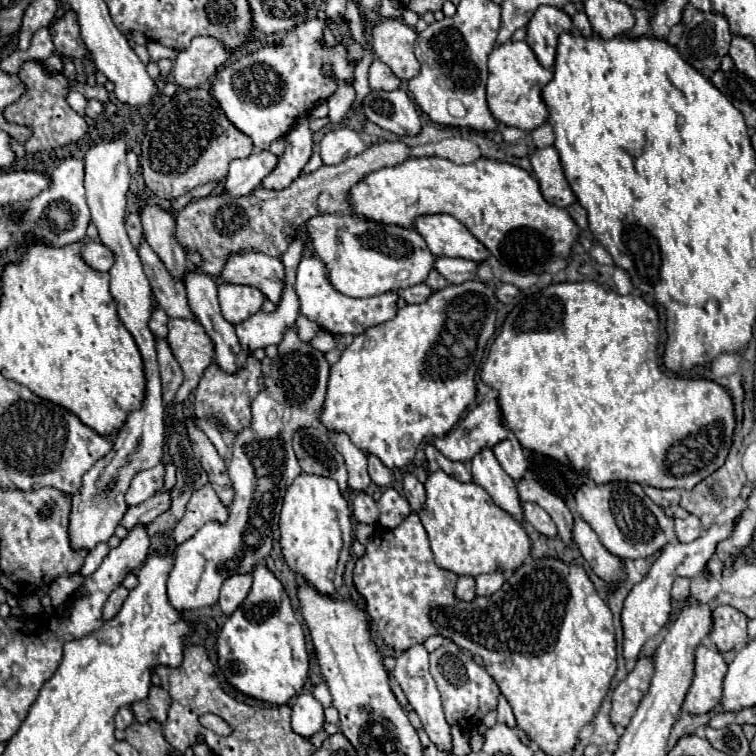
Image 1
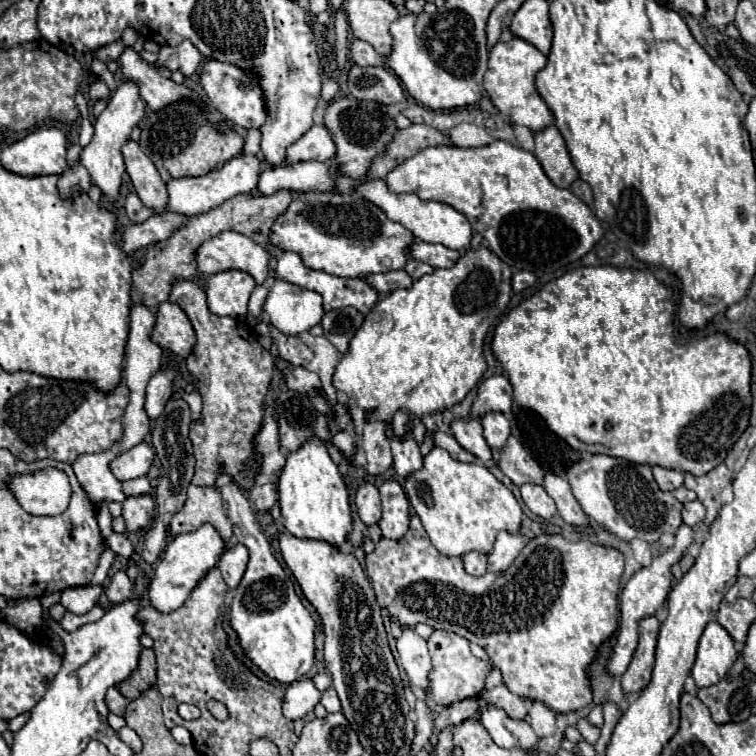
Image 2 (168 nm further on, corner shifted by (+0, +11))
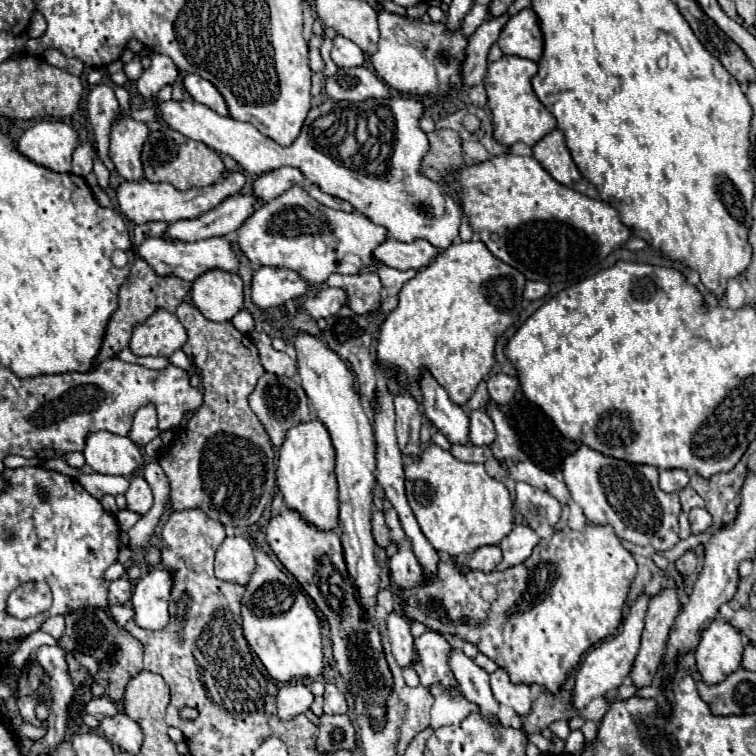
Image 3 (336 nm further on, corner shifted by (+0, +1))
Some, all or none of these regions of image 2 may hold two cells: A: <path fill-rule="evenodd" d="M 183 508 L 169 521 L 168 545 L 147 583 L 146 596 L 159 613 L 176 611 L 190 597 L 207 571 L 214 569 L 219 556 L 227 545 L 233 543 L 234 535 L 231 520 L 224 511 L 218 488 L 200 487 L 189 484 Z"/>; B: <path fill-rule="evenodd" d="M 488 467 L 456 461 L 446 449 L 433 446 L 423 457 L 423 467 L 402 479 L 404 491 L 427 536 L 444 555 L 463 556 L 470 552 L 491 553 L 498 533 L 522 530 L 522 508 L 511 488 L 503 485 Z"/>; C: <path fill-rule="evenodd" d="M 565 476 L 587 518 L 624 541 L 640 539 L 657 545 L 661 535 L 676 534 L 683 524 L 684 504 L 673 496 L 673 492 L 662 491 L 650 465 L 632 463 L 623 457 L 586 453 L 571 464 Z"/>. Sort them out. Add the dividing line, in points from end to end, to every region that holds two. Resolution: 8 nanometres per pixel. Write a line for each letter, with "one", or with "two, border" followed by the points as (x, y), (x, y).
A: two, border (171, 538), (183, 532), (191, 532), (207, 523), (227, 544)
B: one
C: one

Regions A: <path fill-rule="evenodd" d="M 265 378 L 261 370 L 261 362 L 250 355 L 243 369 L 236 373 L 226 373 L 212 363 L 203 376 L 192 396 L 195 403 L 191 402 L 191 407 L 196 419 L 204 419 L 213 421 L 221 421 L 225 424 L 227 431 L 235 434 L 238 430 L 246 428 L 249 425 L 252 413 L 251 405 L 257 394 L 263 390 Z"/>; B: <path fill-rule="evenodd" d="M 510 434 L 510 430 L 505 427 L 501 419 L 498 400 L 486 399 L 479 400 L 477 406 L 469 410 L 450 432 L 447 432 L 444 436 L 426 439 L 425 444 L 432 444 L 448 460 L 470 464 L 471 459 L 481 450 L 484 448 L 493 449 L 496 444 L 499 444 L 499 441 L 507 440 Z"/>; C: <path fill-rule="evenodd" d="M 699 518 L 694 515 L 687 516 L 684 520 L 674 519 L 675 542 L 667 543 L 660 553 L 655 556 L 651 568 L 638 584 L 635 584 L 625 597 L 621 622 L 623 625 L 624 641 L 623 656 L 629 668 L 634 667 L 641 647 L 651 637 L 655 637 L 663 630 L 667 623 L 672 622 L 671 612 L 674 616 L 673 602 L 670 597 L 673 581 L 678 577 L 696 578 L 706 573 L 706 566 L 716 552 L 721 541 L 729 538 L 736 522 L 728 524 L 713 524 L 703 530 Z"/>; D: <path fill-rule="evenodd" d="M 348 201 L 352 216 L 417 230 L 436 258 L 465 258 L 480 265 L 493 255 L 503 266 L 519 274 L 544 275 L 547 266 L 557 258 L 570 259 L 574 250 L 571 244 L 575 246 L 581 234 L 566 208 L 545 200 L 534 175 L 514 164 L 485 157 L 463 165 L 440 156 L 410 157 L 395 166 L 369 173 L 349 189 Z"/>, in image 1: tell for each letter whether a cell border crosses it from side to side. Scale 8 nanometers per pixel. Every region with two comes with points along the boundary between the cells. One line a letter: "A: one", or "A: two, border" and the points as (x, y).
A: one
B: one
C: two, border (703, 530), (691, 541), (675, 542)
D: two, border (414, 228), (414, 223), (420, 216), (448, 213), (474, 235), (491, 254)

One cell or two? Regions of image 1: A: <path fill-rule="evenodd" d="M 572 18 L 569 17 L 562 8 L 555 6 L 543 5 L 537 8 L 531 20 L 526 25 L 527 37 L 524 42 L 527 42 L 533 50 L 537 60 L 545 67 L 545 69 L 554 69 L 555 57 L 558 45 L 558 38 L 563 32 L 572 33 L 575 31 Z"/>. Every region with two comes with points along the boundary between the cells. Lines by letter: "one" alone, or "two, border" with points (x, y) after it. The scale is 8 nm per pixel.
A: one

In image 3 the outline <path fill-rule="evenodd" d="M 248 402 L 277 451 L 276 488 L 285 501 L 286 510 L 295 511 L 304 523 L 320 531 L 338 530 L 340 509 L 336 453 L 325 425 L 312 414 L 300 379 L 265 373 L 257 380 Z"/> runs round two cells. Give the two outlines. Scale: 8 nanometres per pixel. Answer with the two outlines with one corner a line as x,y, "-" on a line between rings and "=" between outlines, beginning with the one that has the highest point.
265,373
257,380
257,385
255,385
253,393
249,395
248,402
249,407
265,426
265,430
267,430
271,439
271,444
274,445
276,450
282,447
290,429
298,426
299,423
307,423
315,418
310,408
310,401
298,377
284,378
=
316,417
310,422
299,423
287,432
285,442
276,451
276,488
285,501
286,510
295,511
304,523
320,531
338,530
340,509
336,453
325,425

